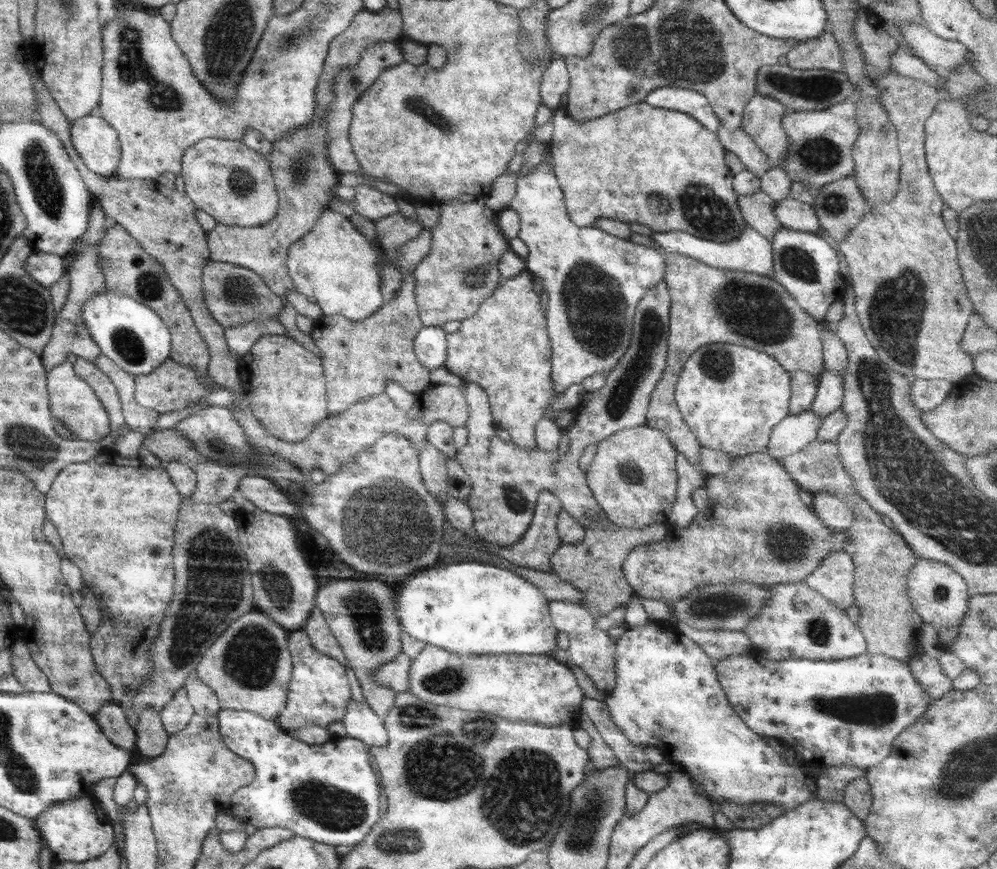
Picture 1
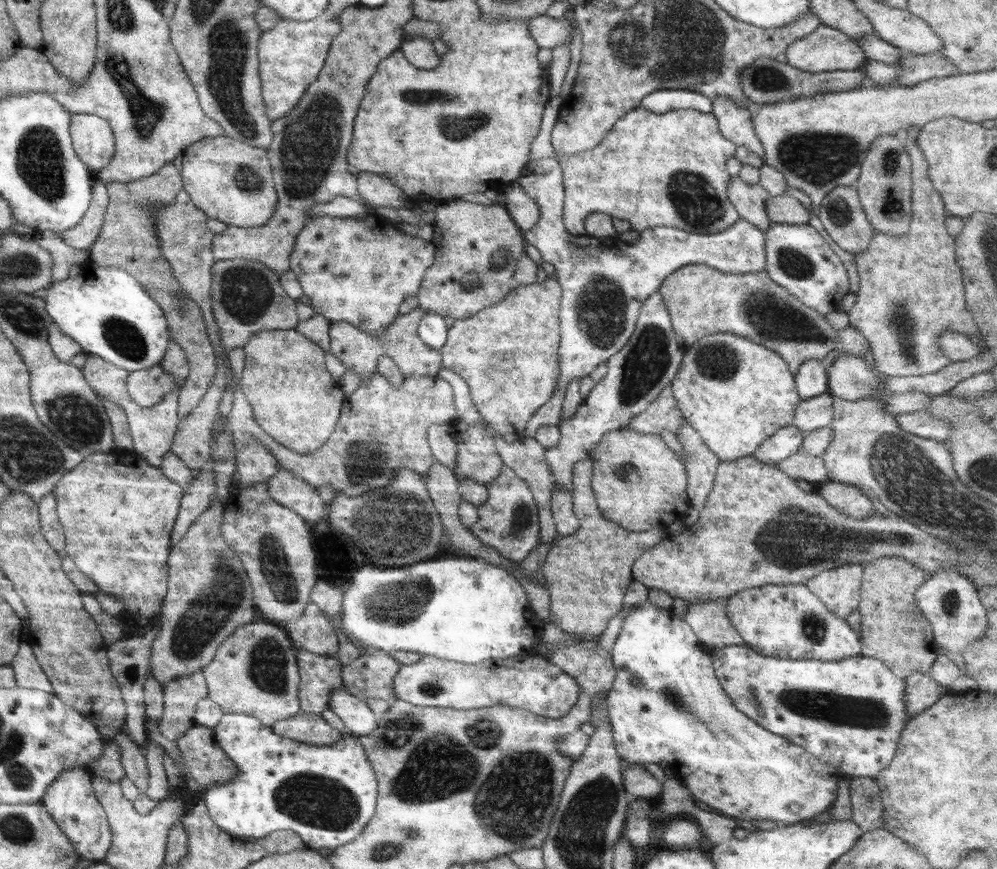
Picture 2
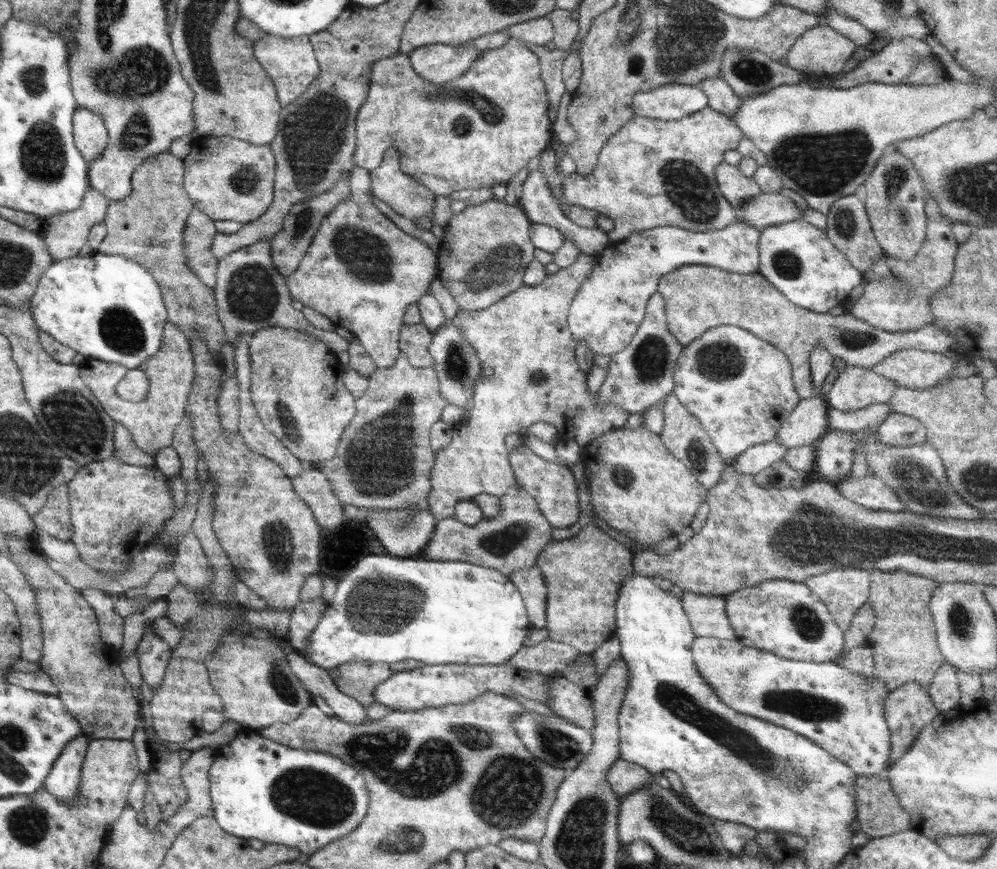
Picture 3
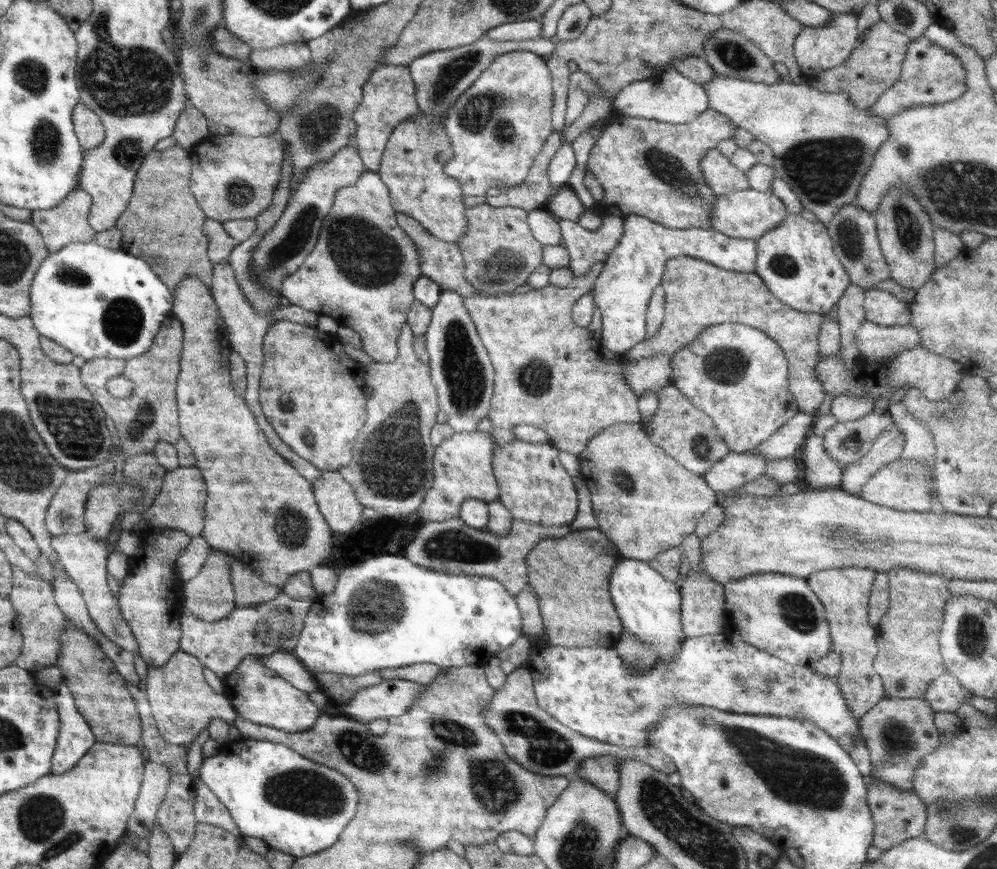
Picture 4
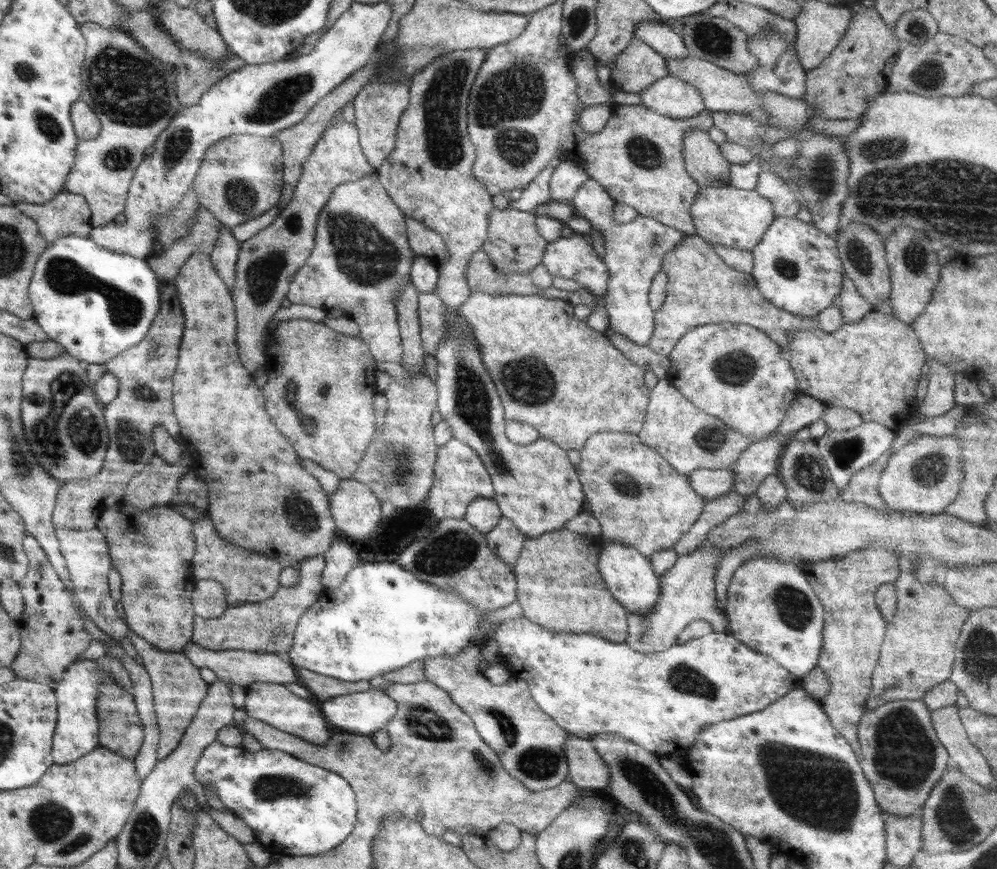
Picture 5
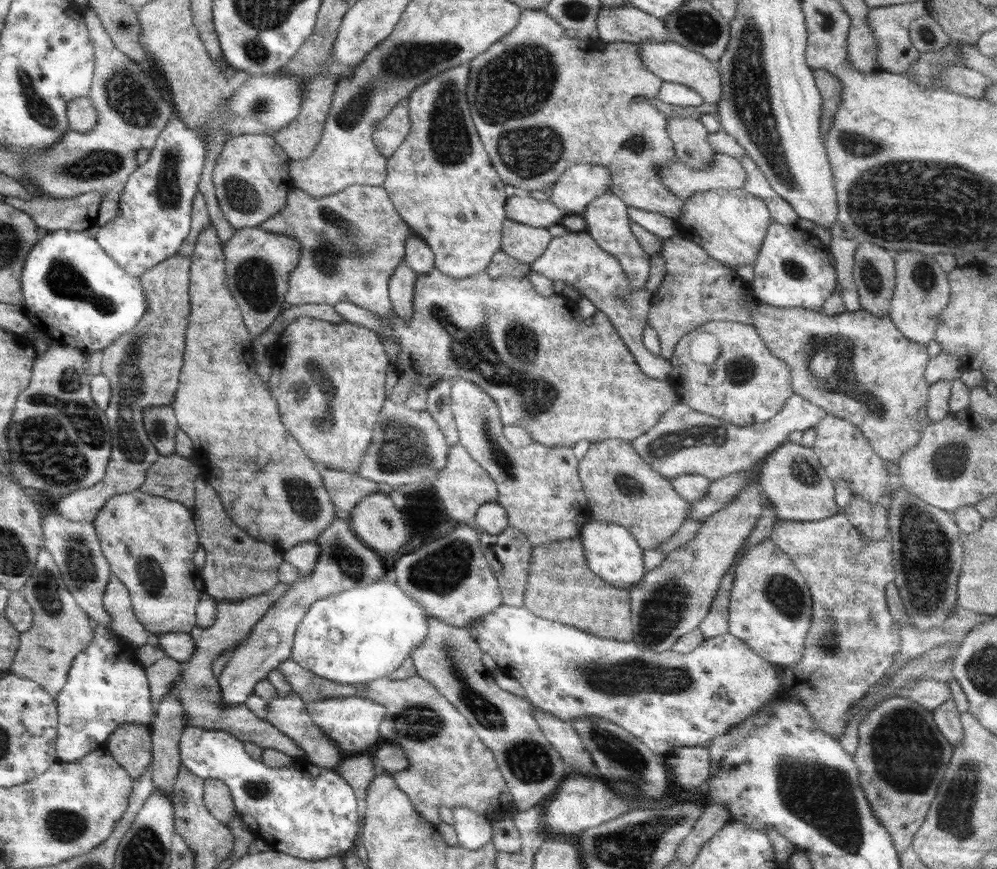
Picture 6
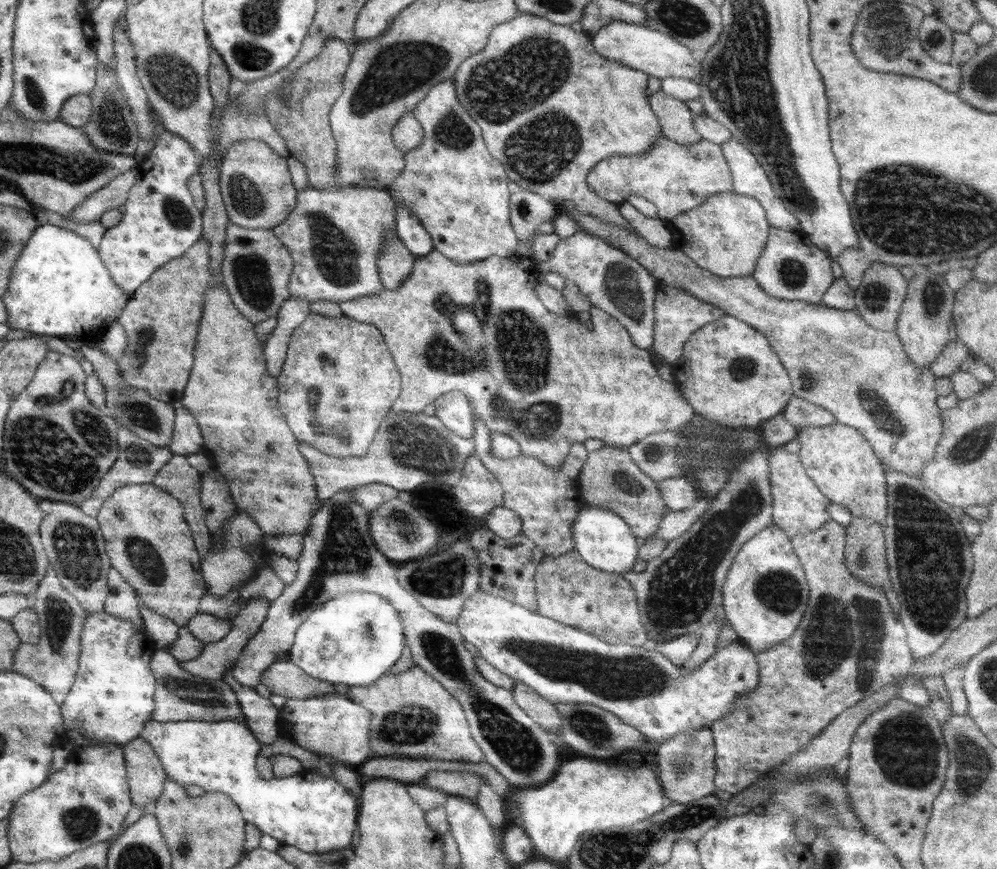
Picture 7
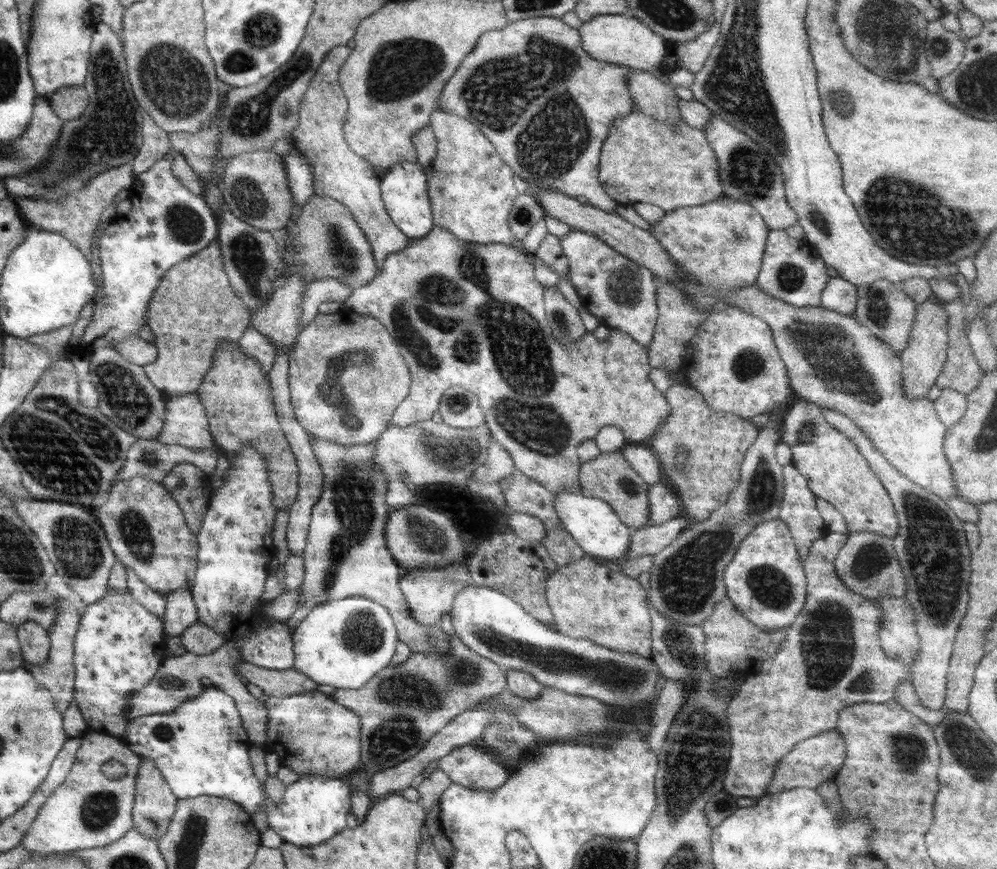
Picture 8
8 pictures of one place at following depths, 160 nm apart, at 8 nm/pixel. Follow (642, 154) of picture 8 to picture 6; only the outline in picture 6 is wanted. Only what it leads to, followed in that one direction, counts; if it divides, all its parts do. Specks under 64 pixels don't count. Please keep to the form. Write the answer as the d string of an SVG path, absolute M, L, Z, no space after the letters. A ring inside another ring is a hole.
M714 154L714 161L705 169L695 169L685 162L676 159L673 163L661 168L660 179L668 187L670 193L682 200L687 200L693 193L713 189L743 189L746 182L746 171L740 161L726 154ZM580 163L567 168L564 174L558 177L554 189L549 190L549 194L550 201L565 213L582 215L586 205L606 191L610 191L610 171L602 165Z

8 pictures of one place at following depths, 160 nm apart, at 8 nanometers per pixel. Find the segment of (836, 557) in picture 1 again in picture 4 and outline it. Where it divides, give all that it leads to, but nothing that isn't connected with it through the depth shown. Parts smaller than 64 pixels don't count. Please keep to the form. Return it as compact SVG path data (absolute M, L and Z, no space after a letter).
M846 567L818 570L808 575L808 586L825 609L825 617L830 626L832 646L830 652L836 652L842 659L837 677L837 685L855 718L862 718L866 711L876 706L884 697L881 676L872 668L874 656L878 654L876 645L876 627L868 622L868 602L871 588L877 572L860 568Z

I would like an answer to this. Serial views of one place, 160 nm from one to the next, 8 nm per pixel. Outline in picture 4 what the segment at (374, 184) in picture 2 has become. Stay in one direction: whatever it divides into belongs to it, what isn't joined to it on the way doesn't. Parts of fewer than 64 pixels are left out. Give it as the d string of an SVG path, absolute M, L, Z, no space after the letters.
M486 36L464 46L430 51L415 58L407 67L415 84L416 104L420 116L412 122L398 124L384 148L377 174L388 188L391 205L396 213L417 220L432 236L446 242L458 243L467 232L467 206L462 203L464 192L454 178L444 174L443 166L452 159L448 134L442 128L444 115L496 57L512 50L528 50L538 56L549 56L555 40L538 37L532 40L501 41Z

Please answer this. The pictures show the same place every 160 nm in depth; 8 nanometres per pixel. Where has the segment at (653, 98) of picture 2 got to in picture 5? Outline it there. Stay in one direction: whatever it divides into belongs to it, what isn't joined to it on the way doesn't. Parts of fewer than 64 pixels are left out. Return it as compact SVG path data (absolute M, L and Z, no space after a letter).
M665 76L636 93L642 96L640 105L666 118L688 119L705 109L698 89L677 76Z

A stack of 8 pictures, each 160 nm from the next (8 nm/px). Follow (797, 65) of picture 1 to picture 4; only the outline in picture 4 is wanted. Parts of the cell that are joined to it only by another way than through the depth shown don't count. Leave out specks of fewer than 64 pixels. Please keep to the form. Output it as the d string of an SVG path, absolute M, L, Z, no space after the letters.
M835 13L827 25L819 27L803 25L793 46L794 56L801 70L819 73L842 64L859 44L856 25L857 16L846 13Z

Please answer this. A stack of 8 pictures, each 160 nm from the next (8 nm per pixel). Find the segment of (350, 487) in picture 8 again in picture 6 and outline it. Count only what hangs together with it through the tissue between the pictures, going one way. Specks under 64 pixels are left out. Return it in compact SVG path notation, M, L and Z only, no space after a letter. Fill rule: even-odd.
M340 512L316 539L320 552L312 572L305 578L289 585L286 594L278 598L264 614L258 624L249 632L248 638L233 649L231 660L226 663L222 674L217 677L225 705L241 705L253 694L256 684L267 678L284 660L291 657L294 634L302 618L314 602L328 598L343 590L356 586L366 586L374 580L390 575L390 570L382 566L382 560L369 546L354 533L350 521ZM436 617L427 620L428 638L410 654L417 675L431 682L466 717L480 741L493 752L518 811L541 804L572 770L540 731L533 715L534 704L496 685L483 666L481 648L466 628L450 626Z

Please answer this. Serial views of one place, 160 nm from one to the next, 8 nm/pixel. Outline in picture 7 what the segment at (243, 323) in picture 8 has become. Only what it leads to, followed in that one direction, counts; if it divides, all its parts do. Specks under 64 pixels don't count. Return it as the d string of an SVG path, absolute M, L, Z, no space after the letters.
M201 238L198 242L195 242L185 254L182 254L182 257L174 257L170 259L168 263L159 266L150 275L150 278L146 282L143 282L134 291L134 294L129 298L125 309L119 316L119 323L124 327L127 334L127 349L123 352L121 358L115 361L118 363L119 369L121 370L124 388L138 388L138 390L146 390L146 394L148 394L148 396L162 401L163 403L172 404L173 402L182 400L182 394L184 393L184 388L187 385L190 371L193 367L196 337L203 315L203 300L205 300L206 291L211 288L211 282L213 282L213 274L209 271L208 241Z

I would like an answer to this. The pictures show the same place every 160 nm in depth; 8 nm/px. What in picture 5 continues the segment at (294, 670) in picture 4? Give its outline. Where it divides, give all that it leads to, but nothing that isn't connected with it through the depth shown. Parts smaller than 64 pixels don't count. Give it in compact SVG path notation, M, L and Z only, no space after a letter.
M194 641L188 642L184 647L183 654L198 669L209 668L218 679L225 683L239 684L248 688L252 682L297 682L299 679L294 671L294 666L288 661L284 663L276 653L250 652L243 650L221 650L215 651L198 646Z

